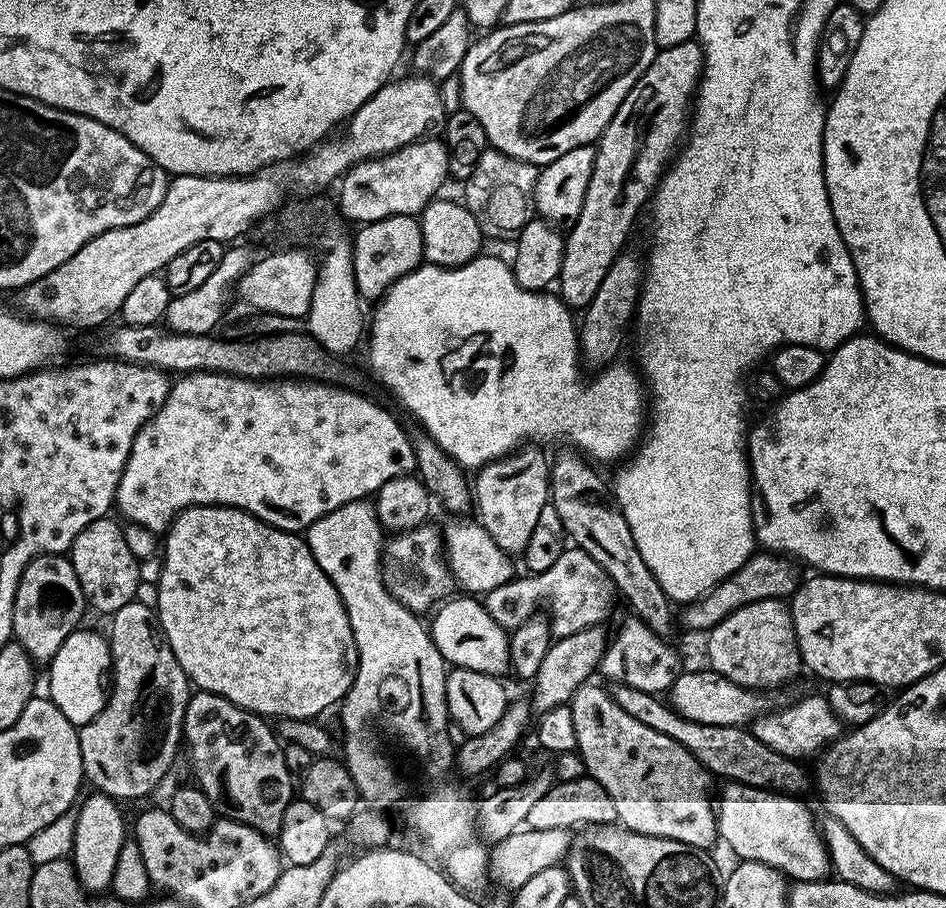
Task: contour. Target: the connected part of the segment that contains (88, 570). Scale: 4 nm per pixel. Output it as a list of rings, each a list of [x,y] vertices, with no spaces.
[[[112,518],[90,522],[90,526],[86,526],[86,530],[82,530],[82,534],[78,534],[72,543],[70,559],[84,591],[84,599],[91,607],[93,604],[98,611],[111,614],[137,599],[141,565],[126,546],[123,527],[116,525]]]

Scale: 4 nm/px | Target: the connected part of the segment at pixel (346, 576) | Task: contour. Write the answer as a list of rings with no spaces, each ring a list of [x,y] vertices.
[[[371,499],[355,500],[354,502],[346,502],[342,506],[338,506],[338,510],[334,510],[330,514],[326,514],[322,518],[318,518],[318,522],[314,522],[306,530],[306,539],[310,550],[314,554],[314,562],[318,562],[318,566],[322,566],[322,570],[326,574],[326,578],[330,578],[330,582],[334,582],[334,590],[338,590],[338,594],[344,603],[346,614],[350,618],[350,630],[354,634],[354,642],[356,643],[356,677],[350,686],[350,690],[345,694],[342,701],[340,712],[340,724],[344,727],[344,753],[342,759],[344,765],[350,770],[352,781],[356,783],[356,791],[361,801],[369,800],[369,805],[384,806],[380,804],[396,804],[403,796],[408,796],[415,790],[416,784],[420,784],[423,780],[444,780],[448,776],[448,771],[454,768],[454,746],[450,742],[450,734],[448,733],[448,725],[450,717],[448,715],[448,703],[446,702],[446,682],[448,681],[448,672],[446,671],[446,661],[442,658],[442,654],[437,650],[436,644],[432,641],[432,633],[426,627],[419,615],[411,612],[406,606],[402,606],[402,602],[398,602],[398,598],[394,598],[394,594],[390,594],[390,590],[384,585],[384,570],[382,567],[382,529],[380,520],[376,517],[376,506]]]

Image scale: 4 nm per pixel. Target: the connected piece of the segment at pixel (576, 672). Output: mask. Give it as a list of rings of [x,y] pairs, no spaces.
[[[591,624],[584,630],[578,630],[576,634],[553,639],[551,646],[546,650],[546,658],[542,658],[542,666],[538,666],[538,674],[531,685],[533,688],[530,703],[537,713],[568,704],[572,695],[583,684],[593,679],[594,673],[600,667],[600,660],[608,649],[610,639],[609,633],[604,633],[602,629],[600,624]]]

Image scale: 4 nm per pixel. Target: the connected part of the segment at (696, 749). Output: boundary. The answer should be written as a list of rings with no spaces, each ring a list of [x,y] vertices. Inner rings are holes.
[[[616,684],[613,689],[611,689],[610,695],[612,700],[616,701],[618,703],[618,706],[622,708],[622,710],[626,711],[626,714],[630,714],[631,717],[637,718],[638,722],[643,722],[646,724],[646,726],[650,726],[651,729],[658,730],[660,734],[666,734],[667,737],[674,738],[675,741],[678,741],[680,745],[686,746],[688,750],[700,762],[702,762],[703,766],[705,769],[707,769],[709,772],[712,773],[715,777],[722,777],[722,780],[728,781],[728,782],[733,782],[737,784],[745,784],[746,786],[750,786],[751,788],[761,788],[764,792],[777,792],[778,794],[782,794],[783,796],[794,796],[794,797],[799,797],[801,794],[800,792],[804,792],[808,788],[810,788],[810,772],[808,769],[808,772],[806,769],[803,767],[805,766],[801,761],[799,760],[791,760],[786,754],[778,754],[778,750],[770,750],[770,746],[764,745],[762,742],[758,742],[758,738],[754,738],[754,734],[750,731],[747,730],[745,727],[736,725],[734,727],[730,726],[710,726],[709,724],[704,724],[704,723],[696,723],[693,720],[688,720],[682,718],[680,715],[678,715],[673,709],[664,701],[664,703],[660,702],[661,700],[657,695],[654,695],[653,693],[642,691],[642,690],[637,690],[628,684]]]

